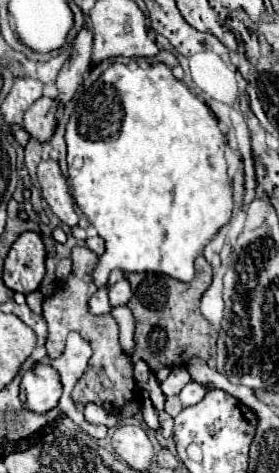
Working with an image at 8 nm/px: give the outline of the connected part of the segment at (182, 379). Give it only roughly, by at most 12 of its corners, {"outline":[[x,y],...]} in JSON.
{"outline":[[175,368],[161,382],[165,396],[175,396],[191,382],[187,368]]}

